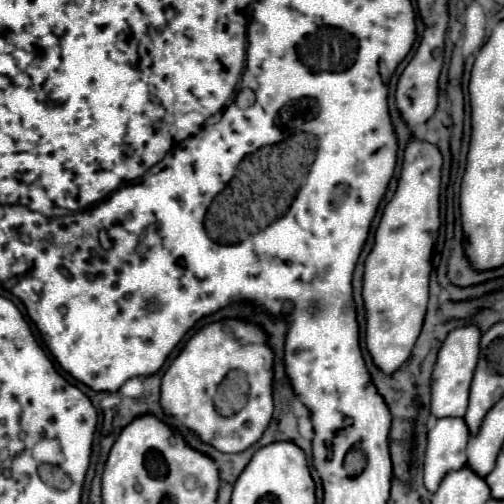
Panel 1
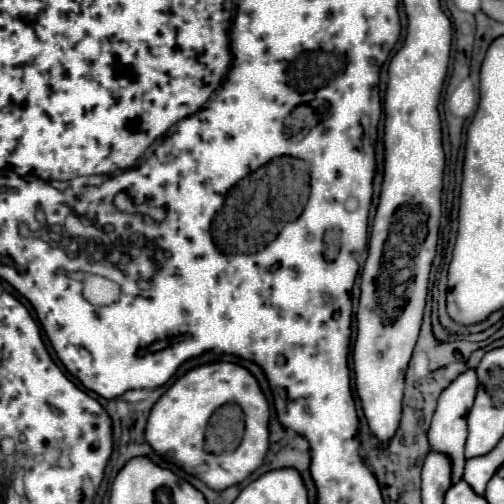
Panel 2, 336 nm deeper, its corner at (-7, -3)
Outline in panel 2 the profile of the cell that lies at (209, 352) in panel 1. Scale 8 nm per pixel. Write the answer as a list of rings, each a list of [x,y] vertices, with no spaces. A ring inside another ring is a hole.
[[[216,361],[190,369],[186,375],[178,377],[168,391],[156,401],[146,425],[146,441],[152,449],[162,455],[166,461],[180,465],[186,473],[196,475],[210,489],[226,489],[244,481],[254,469],[258,469],[268,451],[268,421],[270,421],[270,405],[256,381],[256,377],[236,363]],[[220,403],[240,403],[246,415],[246,433],[244,443],[240,443],[232,455],[208,455],[204,451],[204,431],[212,411],[220,407]]]

